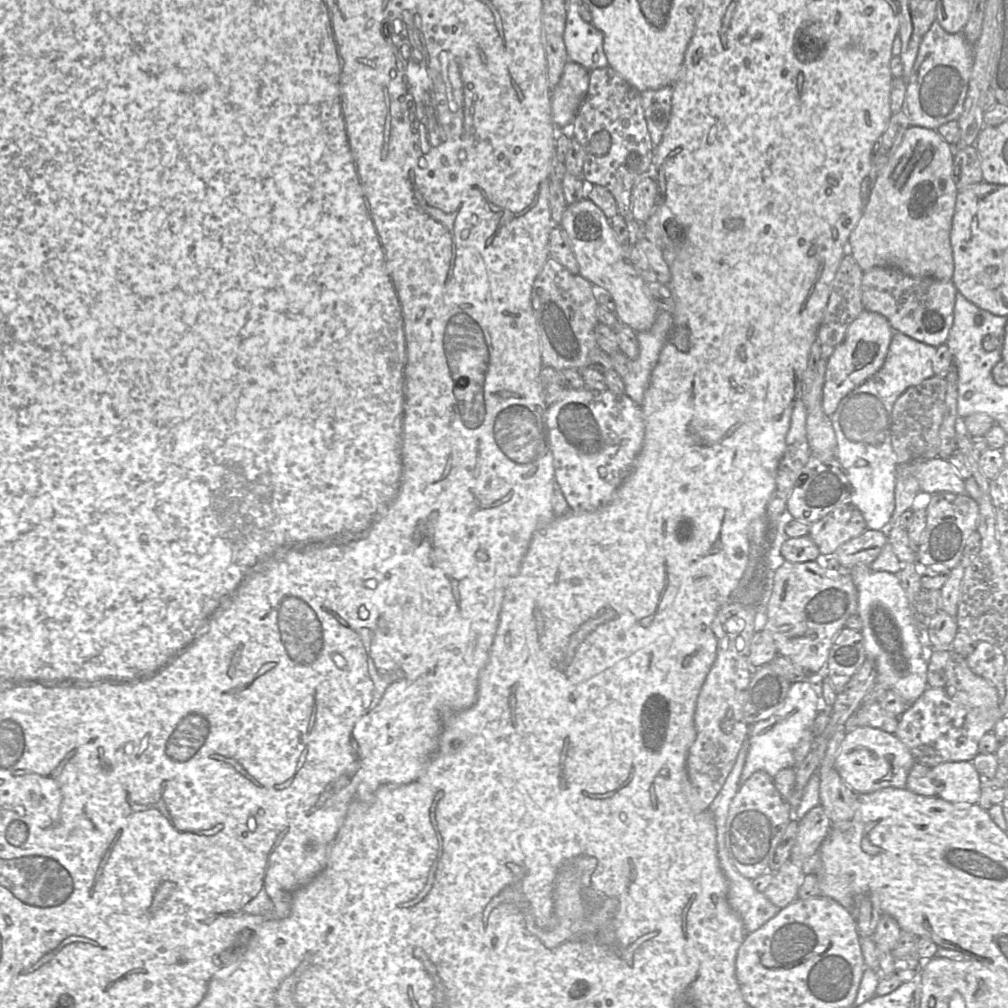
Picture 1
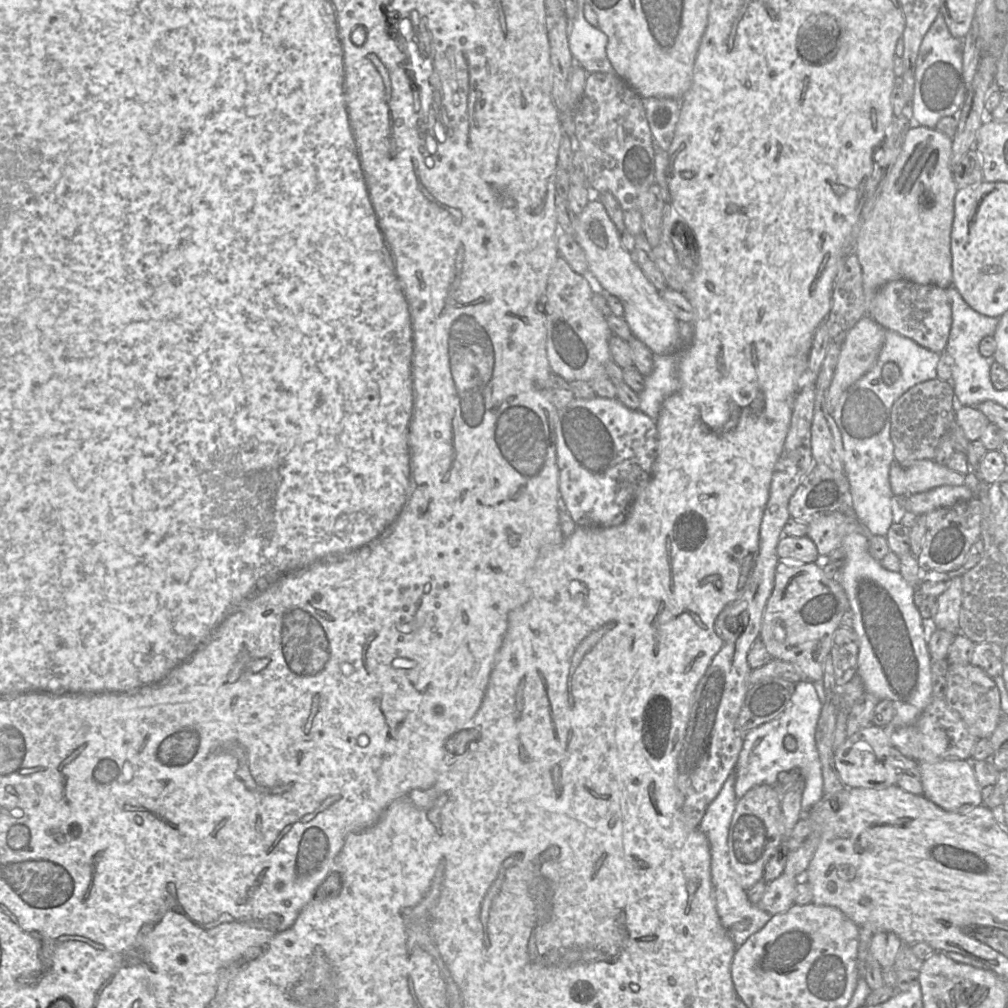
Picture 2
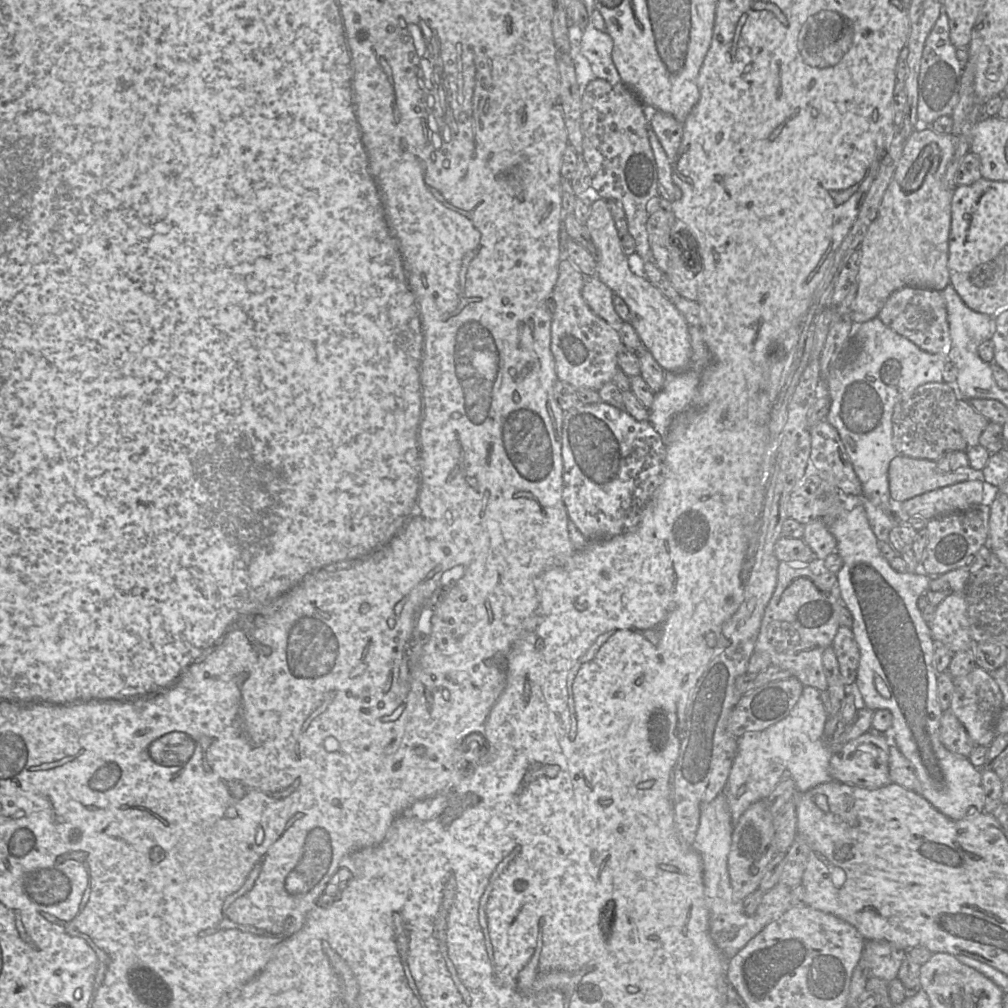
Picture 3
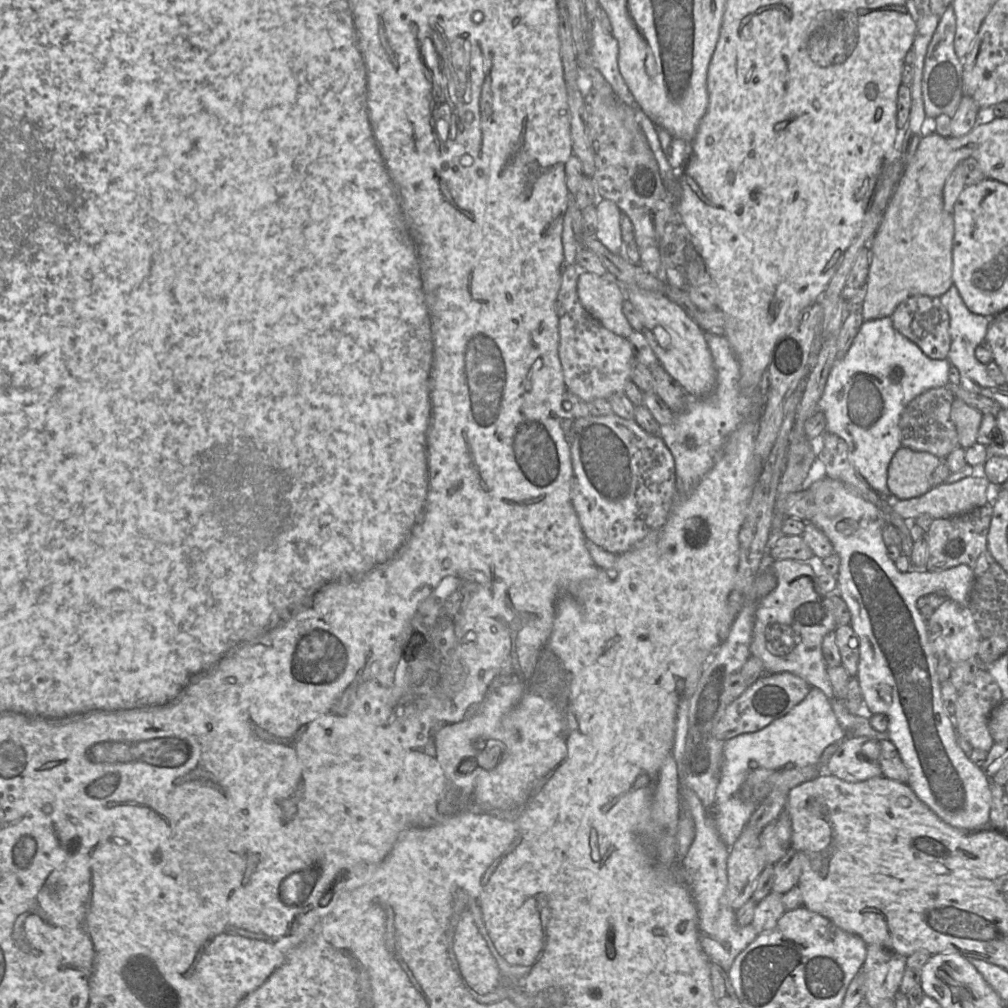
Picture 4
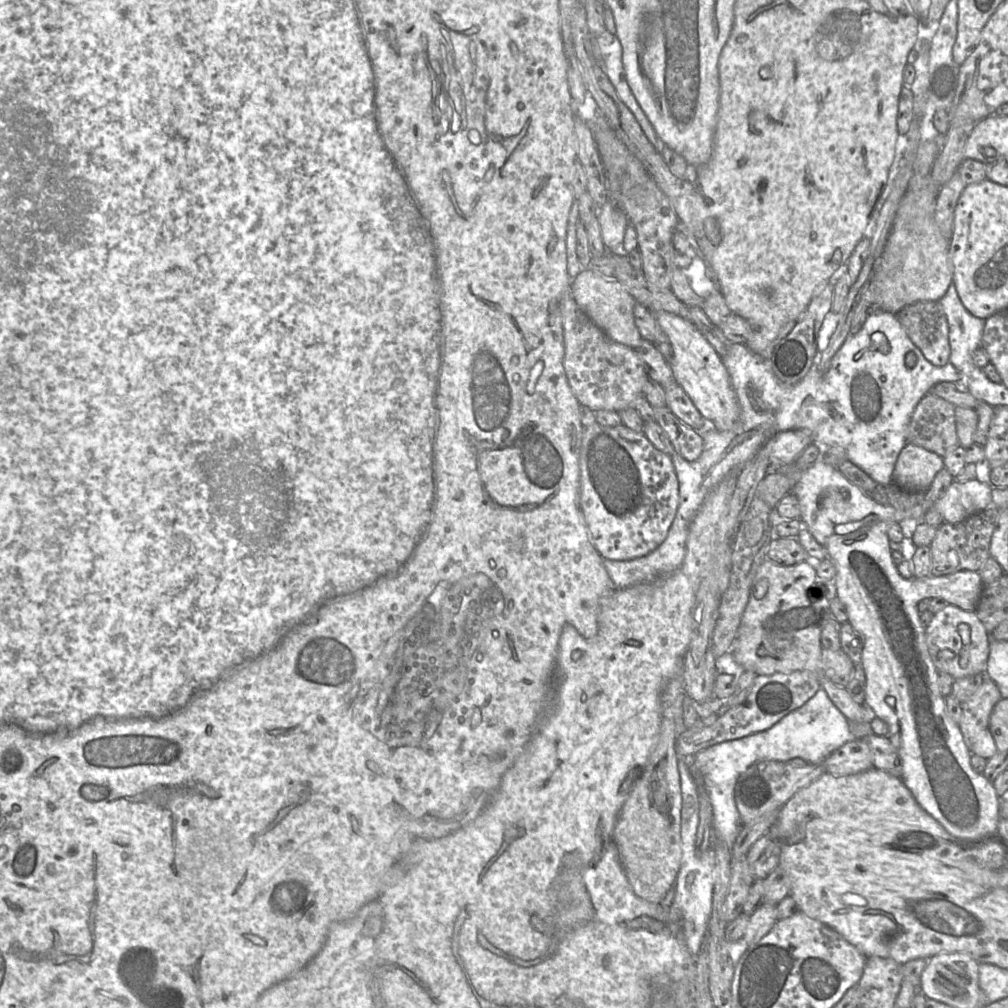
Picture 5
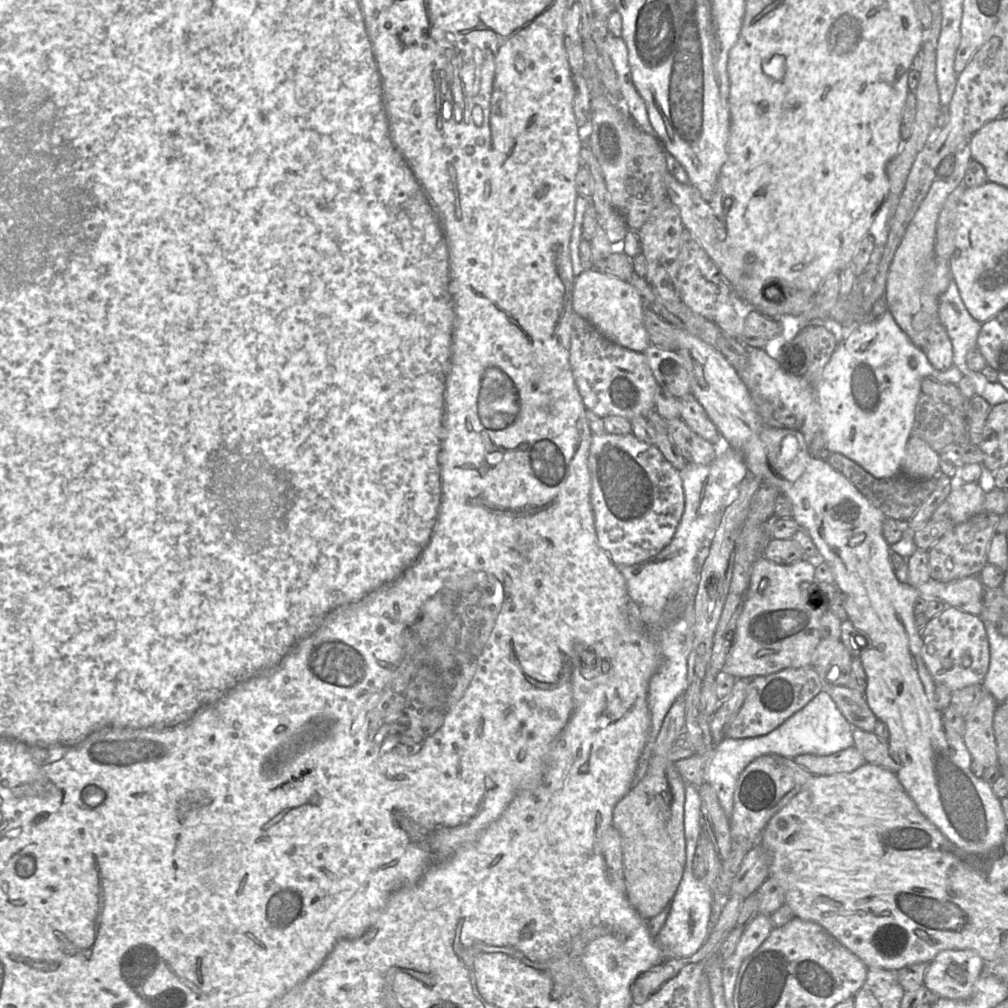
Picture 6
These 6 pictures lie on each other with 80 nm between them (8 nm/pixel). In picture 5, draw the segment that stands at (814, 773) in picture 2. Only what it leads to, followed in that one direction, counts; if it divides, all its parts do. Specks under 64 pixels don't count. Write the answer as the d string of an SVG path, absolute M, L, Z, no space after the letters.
M820 689L801 707L793 710L771 728L739 739L714 744L688 759L690 770L710 798L716 839L732 849L742 826L736 807L734 789L739 776L749 766L762 760L788 762L801 758L807 763L825 760L851 739L849 721Z

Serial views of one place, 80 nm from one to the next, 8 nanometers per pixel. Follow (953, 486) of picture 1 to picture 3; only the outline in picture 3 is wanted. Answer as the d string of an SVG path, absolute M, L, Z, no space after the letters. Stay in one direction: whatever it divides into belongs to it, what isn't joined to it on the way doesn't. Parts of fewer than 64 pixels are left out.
M903 455L894 457L888 469L890 496L894 502L904 502L923 493L946 487L966 480L981 479L982 471L975 471L971 467L958 472L941 472L936 461L928 459L910 458Z

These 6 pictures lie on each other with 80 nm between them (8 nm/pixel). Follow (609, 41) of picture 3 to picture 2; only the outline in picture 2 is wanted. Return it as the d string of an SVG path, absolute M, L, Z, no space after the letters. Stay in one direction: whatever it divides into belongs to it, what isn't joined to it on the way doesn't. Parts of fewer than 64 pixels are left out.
M577 1L578 12L570 19L567 25L568 42L574 63L580 65L586 72L616 74L607 56L607 35L598 27L592 26L584 17L583 10L580 10L580 3Z

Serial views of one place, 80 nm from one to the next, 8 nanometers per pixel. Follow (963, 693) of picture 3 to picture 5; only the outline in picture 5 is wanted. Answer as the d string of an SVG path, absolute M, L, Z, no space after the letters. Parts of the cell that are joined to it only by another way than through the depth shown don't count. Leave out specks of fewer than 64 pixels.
M985 677L980 687L964 703L958 724L964 743L971 754L990 759L998 751L989 730L989 718L1001 699L996 684Z

